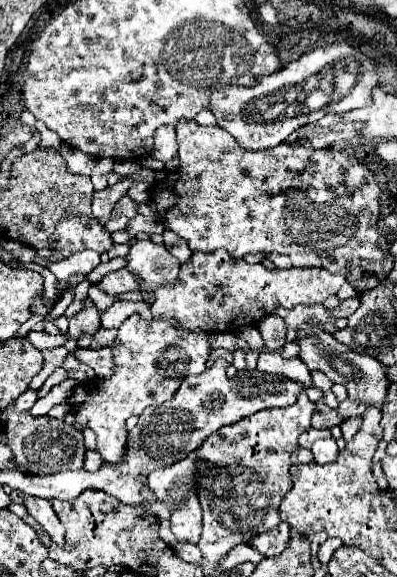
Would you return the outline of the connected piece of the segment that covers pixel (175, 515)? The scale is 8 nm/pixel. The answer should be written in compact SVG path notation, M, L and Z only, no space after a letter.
M194 451L190 457L166 467L166 469L156 469L148 475L148 487L154 491L154 495L166 505L170 507L170 525L172 525L172 533L176 535L176 539L180 543L198 543L200 533L202 533L202 509L196 497L196 455L198 451Z

